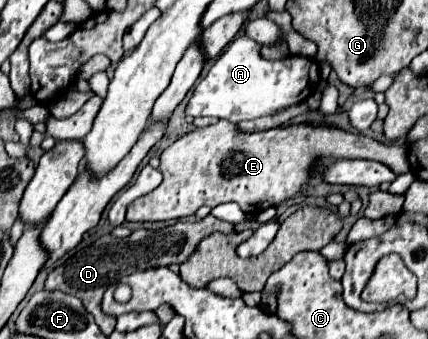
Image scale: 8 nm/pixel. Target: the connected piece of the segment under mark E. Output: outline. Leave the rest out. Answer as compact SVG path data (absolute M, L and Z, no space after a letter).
M217 121L215 125L193 129L161 153L161 185L149 195L135 199L127 207L127 221L169 221L193 217L199 207L217 207L235 201L245 213L257 215L267 207L293 197L309 177L309 167L319 157L349 159L363 157L385 163L393 173L411 173L407 163L407 149L403 145L385 145L361 133L347 133L343 129L309 127L305 123L275 127L259 133L241 133L231 121Z

